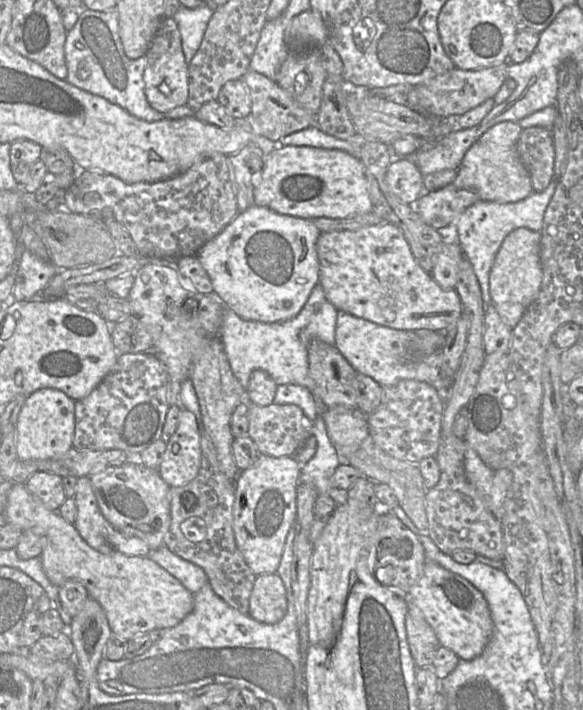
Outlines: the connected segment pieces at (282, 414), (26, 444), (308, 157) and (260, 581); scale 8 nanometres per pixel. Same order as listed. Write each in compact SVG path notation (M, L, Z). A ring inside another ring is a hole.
M273 403L264 407L249 404L248 421L248 435L254 441L260 455L276 458L294 456L313 435L314 422L300 407L293 404Z
M42 388L30 394L16 422L16 453L18 460L45 460L61 455L72 447L75 431L75 401L64 392Z
M291 145L270 152L262 172L254 176L254 204L303 219L347 218L373 211L362 160L343 150L312 146Z
M277 573L256 578L249 598L248 615L263 624L278 623L287 610L287 593Z

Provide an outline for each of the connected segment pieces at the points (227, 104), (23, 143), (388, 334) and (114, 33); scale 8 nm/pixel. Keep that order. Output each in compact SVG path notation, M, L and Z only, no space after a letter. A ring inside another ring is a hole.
M242 78L226 82L217 100L234 118L246 118L251 115L251 96Z
M17 140L11 143L10 165L13 177L19 185L24 185L30 171L43 153L44 148L29 140Z
M338 311L334 346L358 374L370 377L382 387L393 386L401 380L425 382L438 391L444 402L451 383L441 376L442 350L437 350L422 361L408 362L405 360L405 347L413 334L414 331L392 329Z
M87 8L79 10L79 18L67 33L65 60L68 69L67 81L87 92L100 96L116 104L134 117L155 122L162 119L181 119L195 116L195 111L187 104L168 112L158 112L148 103L145 95L144 70L147 65L146 55L131 60L125 53L119 35L118 12L95 11Z

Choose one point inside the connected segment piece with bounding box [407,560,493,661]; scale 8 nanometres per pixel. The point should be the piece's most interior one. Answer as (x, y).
(458, 613)

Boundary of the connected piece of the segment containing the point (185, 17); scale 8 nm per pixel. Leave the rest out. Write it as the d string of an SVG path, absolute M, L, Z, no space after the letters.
M206 4L190 9L183 5L172 16L178 25L185 61L189 65L198 51L208 23L214 13Z

